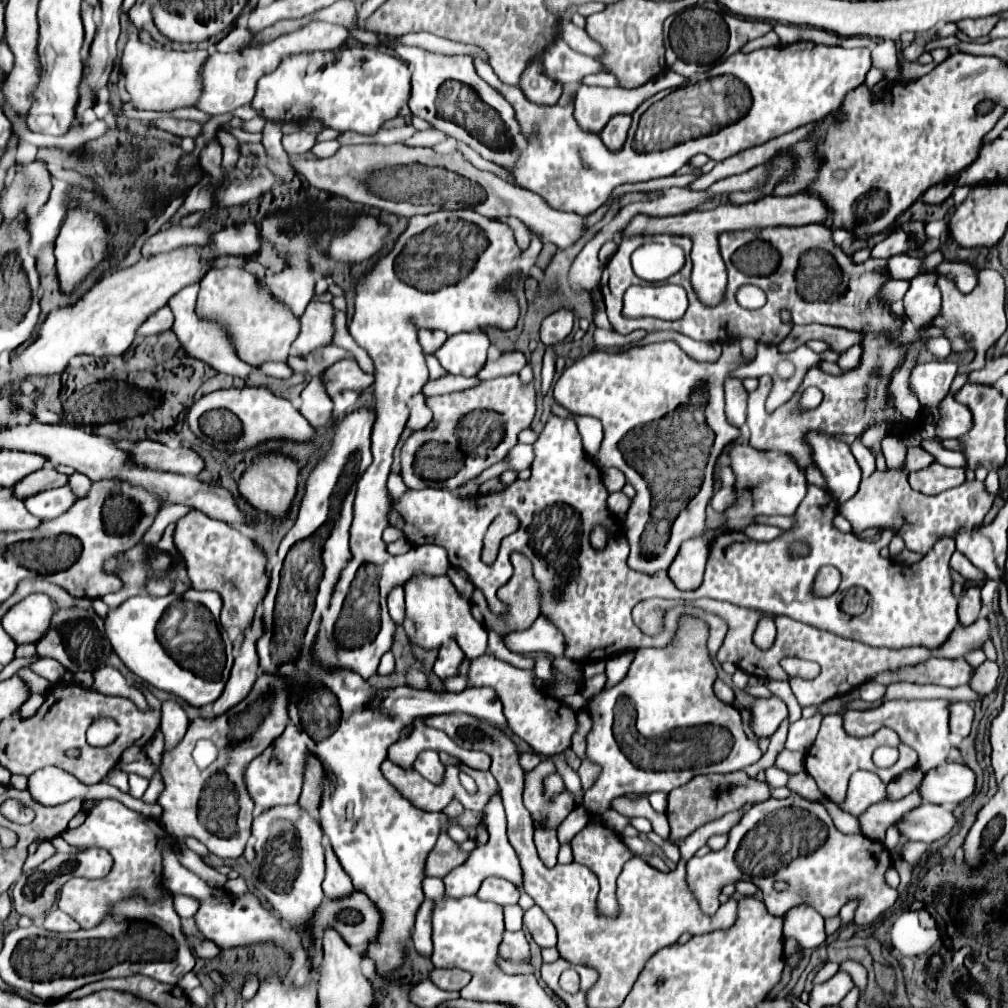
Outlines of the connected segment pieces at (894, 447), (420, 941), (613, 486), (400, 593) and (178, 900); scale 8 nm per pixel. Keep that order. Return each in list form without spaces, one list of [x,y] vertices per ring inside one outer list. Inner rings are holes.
[[[886,437],[884,439],[884,457],[886,465],[890,469],[902,469],[904,467],[904,457],[906,457],[906,445],[900,437]]]
[[[424,901],[424,903],[420,905],[420,909],[418,909],[416,929],[414,929],[414,949],[416,949],[420,955],[424,955],[424,957],[430,957],[430,955],[432,955],[430,913],[432,913],[432,903],[430,903],[430,901]]]
[[[606,469],[606,475],[602,475],[602,481],[604,481],[604,487],[614,493],[614,491],[620,491],[626,483],[626,477],[620,469]]]
[[[402,587],[392,589],[392,593],[388,595],[388,609],[390,609],[390,617],[396,623],[402,623],[404,619],[404,589]]]
[[[174,895],[174,909],[182,919],[194,917],[194,913],[198,911],[198,901],[186,895]]]

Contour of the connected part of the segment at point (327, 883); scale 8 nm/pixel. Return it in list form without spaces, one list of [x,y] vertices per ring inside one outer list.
[[[326,843],[326,879],[322,883],[326,897],[344,897],[354,891],[354,885],[334,855],[330,843]]]

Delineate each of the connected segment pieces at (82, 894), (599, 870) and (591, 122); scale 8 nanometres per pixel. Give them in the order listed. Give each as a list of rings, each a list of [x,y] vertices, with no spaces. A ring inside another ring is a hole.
[[[100,799],[88,811],[86,821],[76,829],[66,829],[62,837],[78,851],[100,847],[106,849],[114,859],[114,865],[106,877],[74,877],[66,881],[66,885],[60,889],[58,907],[72,919],[76,919],[82,929],[96,927],[98,921],[104,921],[108,915],[112,915],[112,905],[120,901],[128,901],[140,895],[148,903],[158,903],[168,895],[162,887],[162,857],[166,849],[174,849],[174,839],[154,819],[148,819],[142,813],[128,809],[116,799]]]
[[[588,823],[574,839],[572,839],[572,853],[578,863],[584,863],[588,869],[596,873],[600,879],[600,893],[598,893],[598,913],[608,917],[620,915],[620,905],[616,901],[616,879],[622,873],[622,867],[626,861],[636,857],[620,839],[618,833],[612,833],[610,827],[604,827],[604,823]]]
[[[580,85],[574,101],[574,117],[580,127],[592,133],[600,133],[614,115],[634,113],[648,97],[650,93],[644,91],[644,85],[636,89],[604,89]]]

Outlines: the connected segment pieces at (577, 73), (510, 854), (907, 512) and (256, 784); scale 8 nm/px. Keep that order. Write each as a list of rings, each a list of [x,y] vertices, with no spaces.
[[[556,39],[546,51],[544,51],[544,71],[564,83],[564,85],[578,85],[586,75],[594,75],[594,73],[604,73],[604,65],[588,55],[582,55],[574,49],[570,49],[562,39]]]
[[[498,795],[488,803],[488,807],[486,807],[486,811],[484,811],[484,823],[486,823],[488,833],[490,833],[488,843],[478,845],[474,851],[470,851],[468,859],[446,875],[446,891],[448,891],[448,897],[474,895],[474,893],[478,891],[480,883],[482,883],[486,877],[502,877],[502,879],[512,881],[514,885],[522,885],[520,863],[518,863],[518,859],[516,859],[516,853],[514,853],[512,845],[510,845],[508,839],[506,839],[506,815],[504,815],[504,807],[502,807],[502,799],[500,799]]]
[[[912,447],[908,449],[908,459],[906,467],[902,471],[874,471],[872,477],[864,479],[860,483],[858,493],[848,499],[844,505],[840,505],[840,515],[844,515],[852,523],[852,531],[860,533],[866,527],[880,527],[888,529],[892,527],[898,535],[902,535],[906,549],[926,553],[932,545],[932,541],[940,535],[950,535],[954,537],[956,529],[960,525],[974,527],[982,523],[984,515],[990,511],[990,505],[994,501],[994,495],[990,495],[984,489],[984,483],[980,481],[966,481],[964,485],[956,489],[948,489],[948,493],[940,493],[936,497],[926,497],[922,493],[914,493],[912,487],[908,485],[908,473],[914,469],[920,469],[928,463],[932,463],[934,457],[926,453],[922,447]]]
[[[288,725],[284,733],[264,749],[260,757],[256,757],[248,767],[246,767],[246,785],[250,791],[250,797],[254,799],[254,815],[274,807],[274,805],[286,805],[286,803],[296,803],[300,797],[302,781],[304,781],[304,769],[308,765],[308,757],[312,751],[304,745],[300,737],[300,729],[296,725]]]

